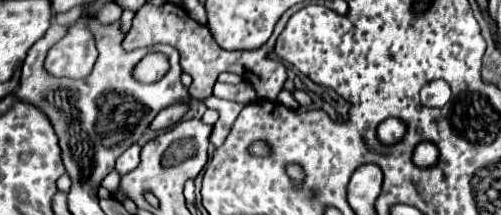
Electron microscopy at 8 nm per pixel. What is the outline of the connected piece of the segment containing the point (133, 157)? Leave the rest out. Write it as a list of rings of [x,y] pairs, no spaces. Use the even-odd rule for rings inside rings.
[[[132,145],[130,149],[126,149],[126,151],[116,159],[116,171],[118,171],[120,175],[130,173],[138,163],[140,163],[140,145]]]

